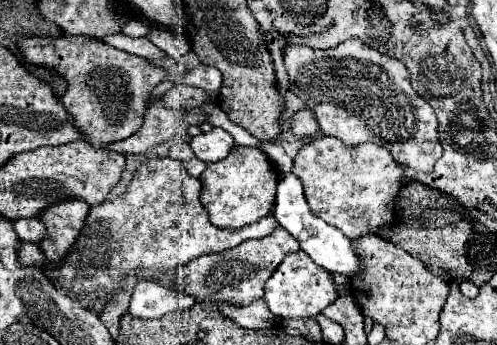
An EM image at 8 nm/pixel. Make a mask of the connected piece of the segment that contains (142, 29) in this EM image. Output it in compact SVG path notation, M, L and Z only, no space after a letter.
M130 19L122 31L128 37L146 37L150 31L150 23L146 19Z

